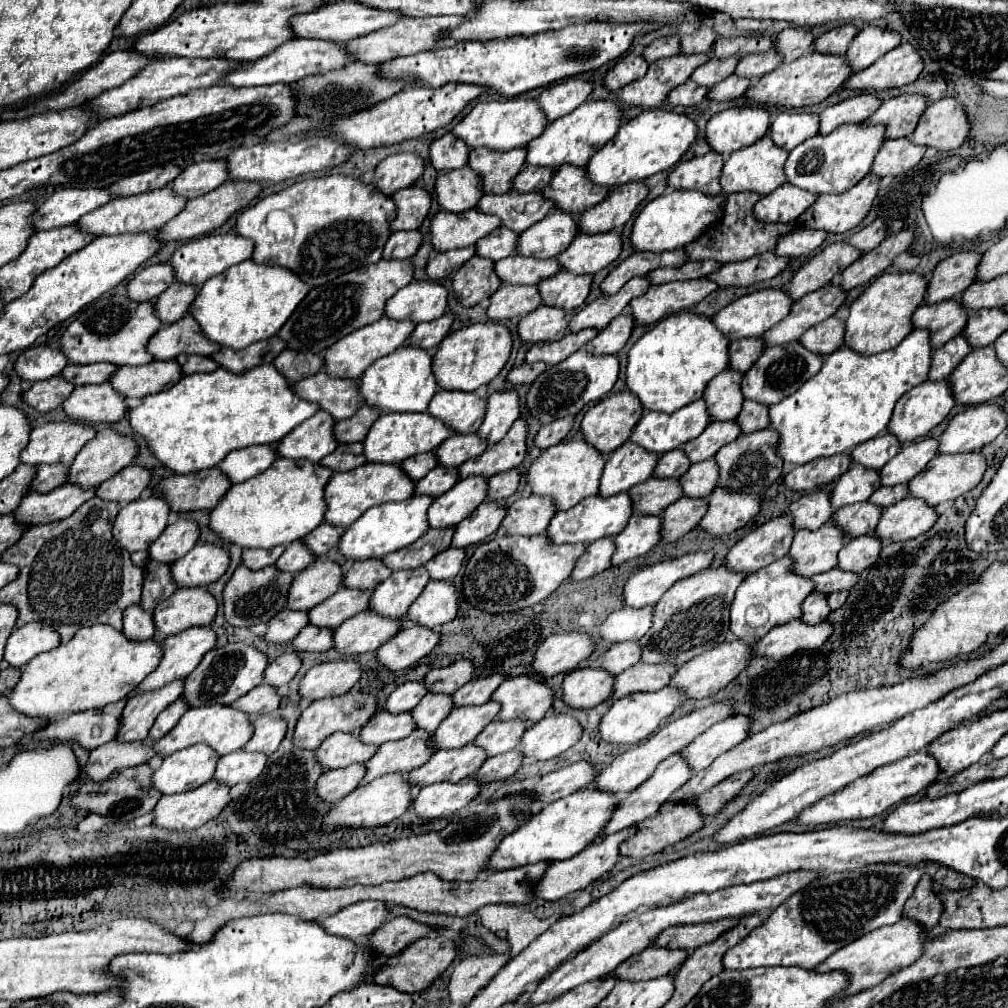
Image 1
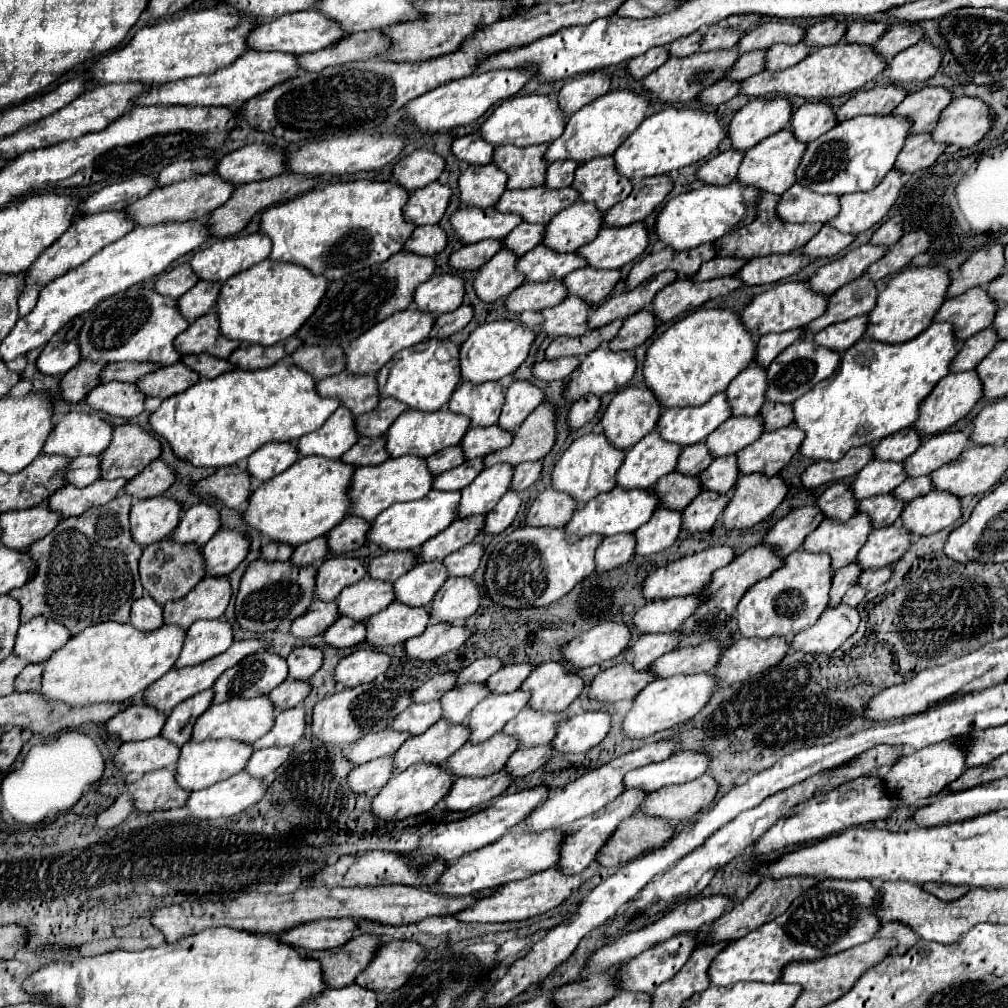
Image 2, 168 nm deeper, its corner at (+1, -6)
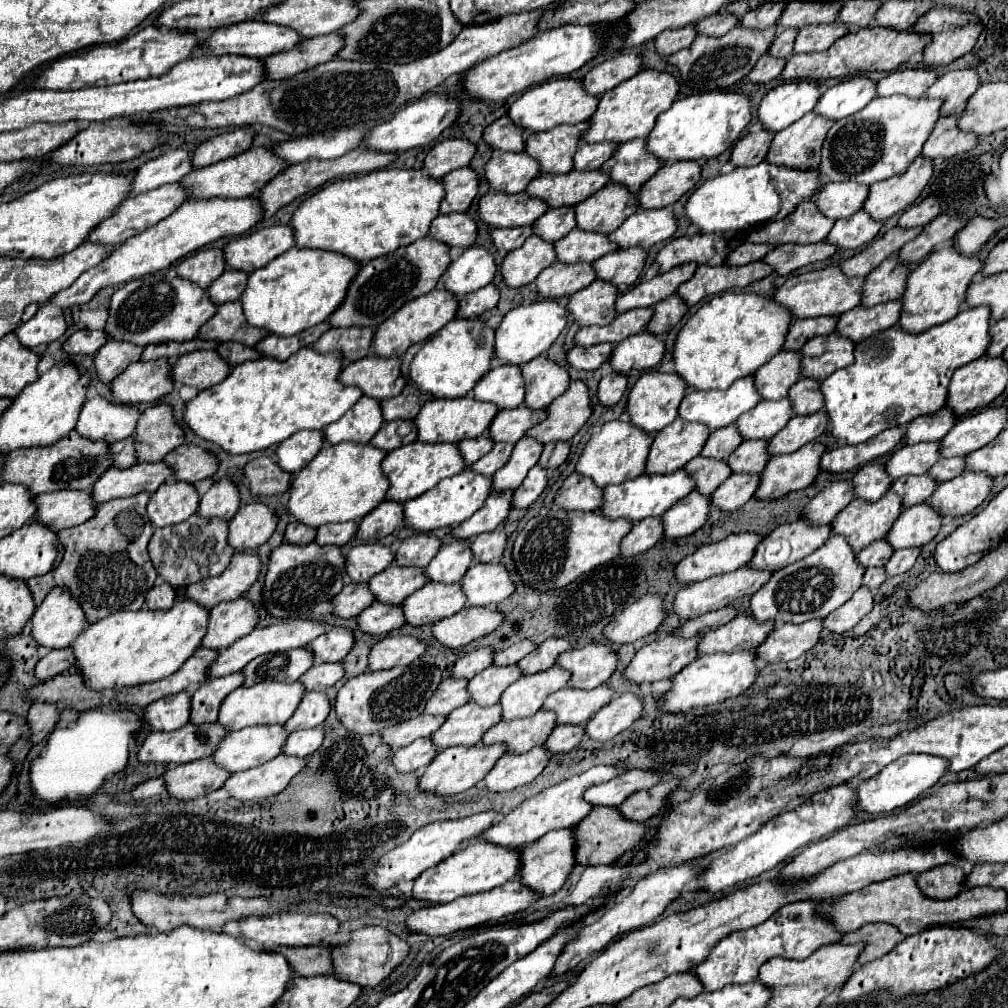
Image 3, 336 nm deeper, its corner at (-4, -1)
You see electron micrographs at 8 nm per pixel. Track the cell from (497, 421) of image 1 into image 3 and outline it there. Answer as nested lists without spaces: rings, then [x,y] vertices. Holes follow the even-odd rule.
[[[538,356],[536,360],[522,366],[522,376],[526,384],[524,406],[530,410],[548,408],[568,386],[566,368],[556,366],[546,356]]]

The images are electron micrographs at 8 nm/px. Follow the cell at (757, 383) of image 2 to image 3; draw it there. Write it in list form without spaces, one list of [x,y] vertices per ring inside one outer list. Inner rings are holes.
[[[778,352],[768,364],[758,368],[752,378],[756,392],[762,400],[780,400],[786,398],[784,392],[798,382],[796,372],[800,364],[796,364],[796,352]]]

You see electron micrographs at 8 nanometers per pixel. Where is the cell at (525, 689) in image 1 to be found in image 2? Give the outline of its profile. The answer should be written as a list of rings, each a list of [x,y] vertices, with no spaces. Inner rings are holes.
[[[553,661],[543,663],[529,675],[529,679],[521,685],[523,691],[531,691],[531,701],[527,707],[563,711],[581,695],[585,681],[577,675],[577,671],[561,665],[563,663]]]

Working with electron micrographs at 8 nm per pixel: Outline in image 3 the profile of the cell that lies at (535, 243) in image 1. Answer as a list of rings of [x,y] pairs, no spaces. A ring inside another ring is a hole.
[[[606,184],[600,192],[574,206],[576,226],[584,232],[608,234],[638,210],[636,196],[622,184]]]

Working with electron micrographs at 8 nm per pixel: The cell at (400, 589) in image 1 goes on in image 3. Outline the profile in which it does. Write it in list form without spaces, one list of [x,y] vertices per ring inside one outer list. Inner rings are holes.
[[[452,542],[438,550],[432,562],[424,568],[424,574],[430,582],[456,584],[462,580],[464,572],[472,562],[472,554],[466,542]]]

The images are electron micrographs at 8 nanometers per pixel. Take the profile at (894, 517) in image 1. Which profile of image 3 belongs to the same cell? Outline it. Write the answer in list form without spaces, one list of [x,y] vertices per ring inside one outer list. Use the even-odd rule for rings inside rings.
[[[962,472],[954,480],[940,484],[928,504],[940,516],[960,518],[978,508],[992,490],[992,478],[984,472]]]

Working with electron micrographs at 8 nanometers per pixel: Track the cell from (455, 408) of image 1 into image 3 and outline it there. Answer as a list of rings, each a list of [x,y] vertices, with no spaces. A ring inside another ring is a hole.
[[[510,364],[496,366],[476,382],[472,394],[474,400],[490,402],[498,406],[498,410],[518,408],[524,402],[522,372]]]

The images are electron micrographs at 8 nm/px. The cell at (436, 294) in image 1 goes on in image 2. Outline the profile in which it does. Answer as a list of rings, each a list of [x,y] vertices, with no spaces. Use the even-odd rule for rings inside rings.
[[[455,273],[435,275],[433,279],[421,283],[415,291],[413,305],[419,311],[441,315],[455,311],[463,303],[465,281]]]

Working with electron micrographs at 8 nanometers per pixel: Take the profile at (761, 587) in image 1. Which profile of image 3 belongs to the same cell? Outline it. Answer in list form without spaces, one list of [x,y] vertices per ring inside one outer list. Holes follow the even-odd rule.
[[[830,536],[824,546],[814,554],[788,564],[786,568],[772,574],[772,578],[750,596],[750,612],[756,622],[774,622],[774,624],[802,624],[806,620],[822,620],[836,608],[840,608],[858,588],[864,568],[856,564],[856,554],[848,548],[848,542],[842,536]]]

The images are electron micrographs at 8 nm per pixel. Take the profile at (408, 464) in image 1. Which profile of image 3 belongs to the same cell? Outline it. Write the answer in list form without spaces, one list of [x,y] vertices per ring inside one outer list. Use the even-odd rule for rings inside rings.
[[[482,434],[482,436],[468,438],[468,440],[458,442],[458,450],[460,450],[466,466],[470,466],[470,464],[474,464],[476,460],[480,460],[488,450],[492,450],[492,444],[494,444],[494,442],[492,442],[486,434]]]

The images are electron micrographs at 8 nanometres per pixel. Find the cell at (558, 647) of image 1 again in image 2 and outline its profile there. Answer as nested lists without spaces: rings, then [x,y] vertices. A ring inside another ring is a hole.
[[[601,623],[567,643],[563,647],[563,659],[569,667],[583,669],[617,657],[627,649],[629,641],[631,631],[625,623]]]

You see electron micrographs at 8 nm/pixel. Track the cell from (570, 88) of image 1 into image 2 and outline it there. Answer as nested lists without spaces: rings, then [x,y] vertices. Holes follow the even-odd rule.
[[[591,71],[569,79],[559,91],[559,105],[567,117],[605,95],[611,87],[611,75],[605,71]]]

